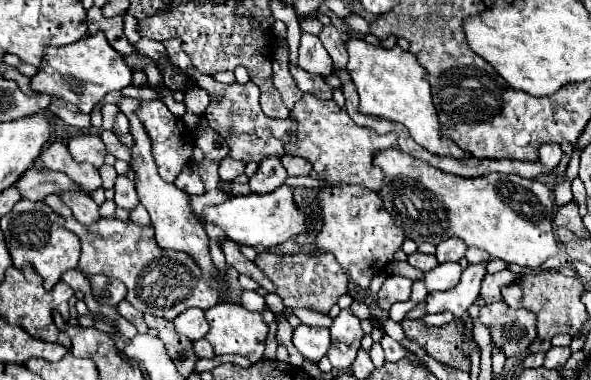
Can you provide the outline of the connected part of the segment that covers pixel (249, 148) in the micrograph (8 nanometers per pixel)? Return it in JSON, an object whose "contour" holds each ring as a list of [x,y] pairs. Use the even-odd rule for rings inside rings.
{"contour":[[[179,38],[173,40],[165,40],[163,46],[167,48],[167,58],[173,66],[177,66],[181,72],[185,72],[187,78],[191,78],[199,88],[205,88],[211,96],[209,108],[205,110],[205,118],[209,122],[209,126],[219,132],[229,148],[231,148],[231,158],[239,160],[239,158],[249,158],[249,160],[241,160],[245,164],[249,162],[261,162],[267,156],[279,156],[283,158],[287,154],[285,144],[287,142],[295,142],[295,120],[285,118],[285,120],[273,120],[267,118],[259,106],[259,86],[255,82],[247,82],[247,84],[227,84],[216,83],[214,78],[209,75],[201,74],[193,68],[189,56],[183,52],[183,44]]]}

